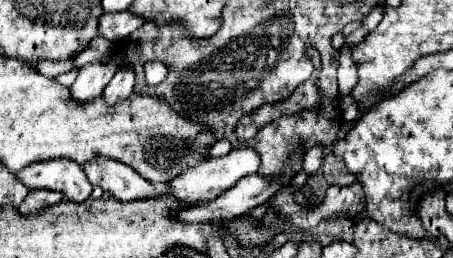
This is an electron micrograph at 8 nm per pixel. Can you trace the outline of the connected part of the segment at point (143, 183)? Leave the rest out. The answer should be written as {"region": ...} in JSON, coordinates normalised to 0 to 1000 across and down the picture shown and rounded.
{"region":[[[219,609],[201,632],[188,632],[183,655],[205,717],[219,717],[232,740],[249,748],[249,764],[263,779],[325,771],[351,756],[338,709],[325,709],[325,694],[316,694],[294,647],[280,647],[263,624]]]}

